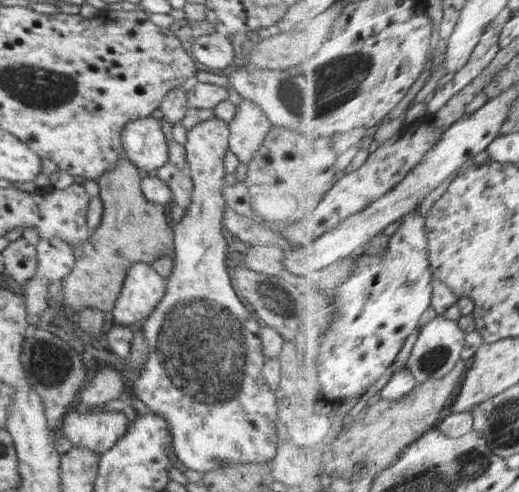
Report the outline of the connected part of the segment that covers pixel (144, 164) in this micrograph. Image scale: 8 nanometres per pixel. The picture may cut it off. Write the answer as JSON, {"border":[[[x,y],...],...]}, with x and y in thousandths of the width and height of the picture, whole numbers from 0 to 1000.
{"border":[[[291,234],[250,246],[233,264],[239,315],[276,352],[297,354],[306,339],[324,331],[324,295],[316,285],[310,254],[312,250]]]}

